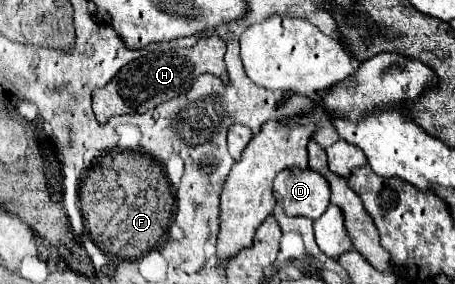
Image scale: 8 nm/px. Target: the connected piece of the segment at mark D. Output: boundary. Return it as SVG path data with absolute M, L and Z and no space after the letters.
M293 167L281 171L273 183L273 193L281 209L291 217L303 215L309 219L319 219L331 203L329 183L311 169L303 171Z

